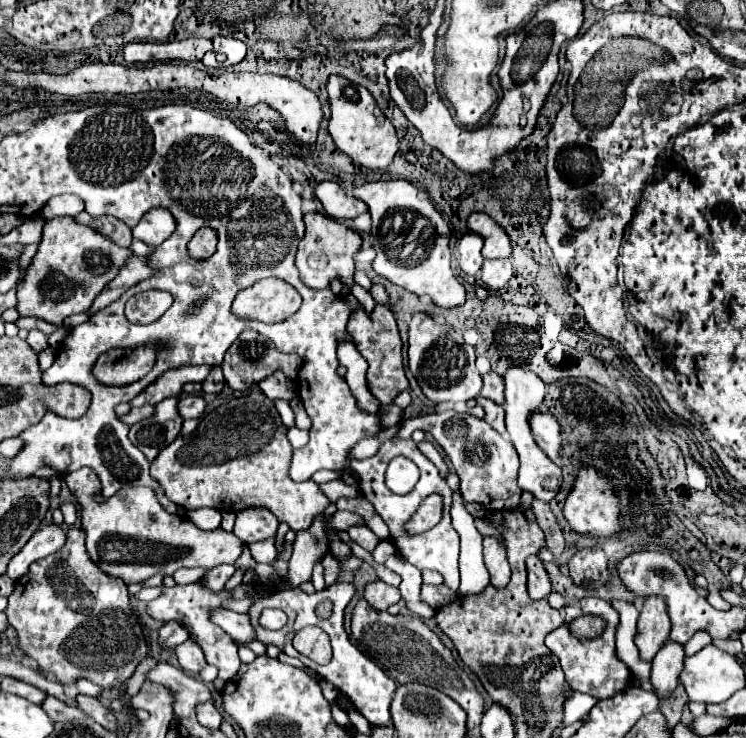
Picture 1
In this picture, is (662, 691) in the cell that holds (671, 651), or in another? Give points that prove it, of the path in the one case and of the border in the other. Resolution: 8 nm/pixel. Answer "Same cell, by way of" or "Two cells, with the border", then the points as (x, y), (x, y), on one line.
Same cell, by way of (662, 678)

